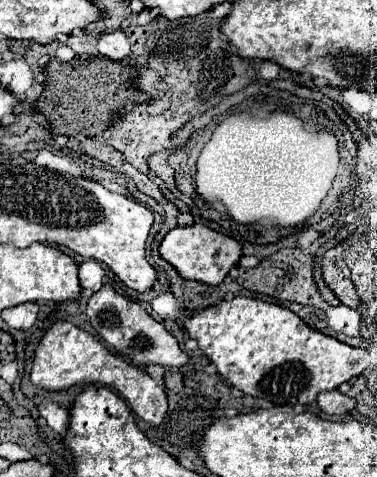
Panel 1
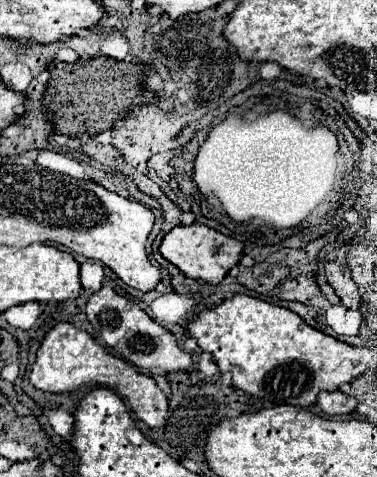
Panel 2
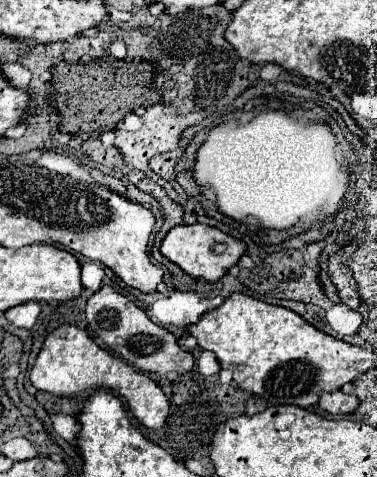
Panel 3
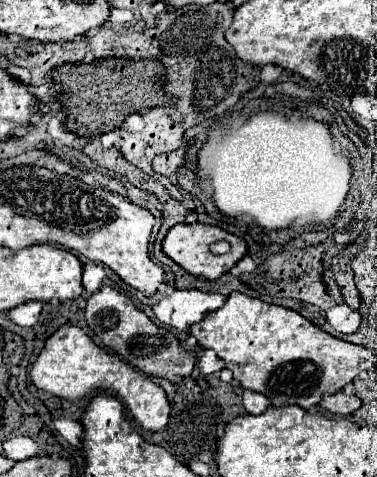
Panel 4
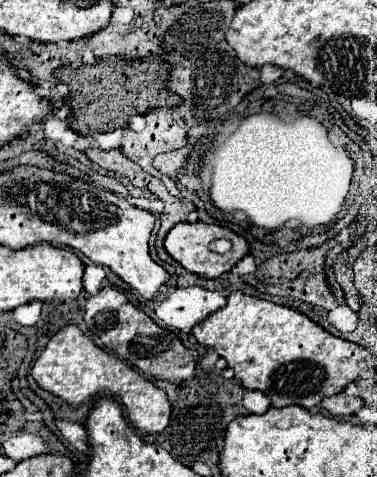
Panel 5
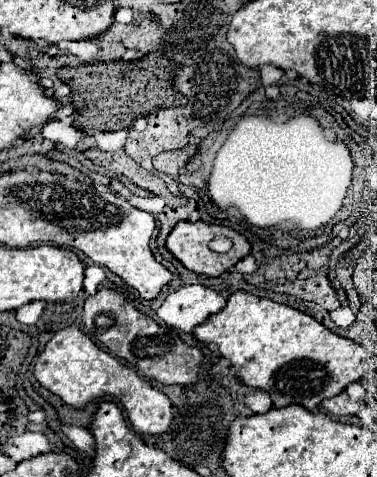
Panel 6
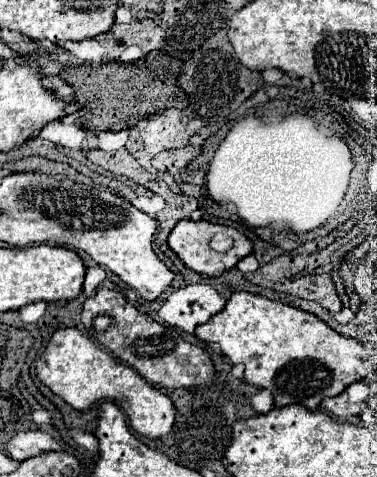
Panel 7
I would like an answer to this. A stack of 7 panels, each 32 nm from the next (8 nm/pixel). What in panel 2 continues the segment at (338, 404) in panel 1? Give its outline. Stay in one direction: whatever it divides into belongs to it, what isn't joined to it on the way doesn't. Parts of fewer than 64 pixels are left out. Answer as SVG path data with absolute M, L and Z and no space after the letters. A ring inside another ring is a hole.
M340 390L336 392L320 392L318 396L318 406L322 408L322 412L336 416L336 414L352 414L358 406L358 400L354 396L342 394Z

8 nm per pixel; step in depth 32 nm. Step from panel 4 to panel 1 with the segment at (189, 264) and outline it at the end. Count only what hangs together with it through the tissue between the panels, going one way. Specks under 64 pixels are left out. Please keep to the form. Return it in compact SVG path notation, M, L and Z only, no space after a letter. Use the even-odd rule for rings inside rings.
M202 224L192 226L176 226L170 230L162 244L160 244L160 256L170 262L182 278L186 280L198 280L204 284L220 284L230 268L234 268L242 256L242 244L230 236L224 236L220 232L214 232Z

